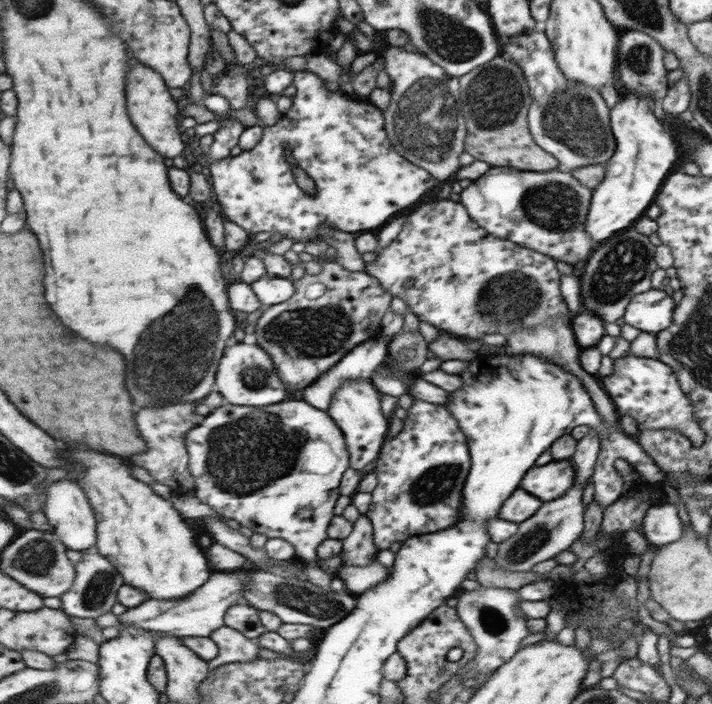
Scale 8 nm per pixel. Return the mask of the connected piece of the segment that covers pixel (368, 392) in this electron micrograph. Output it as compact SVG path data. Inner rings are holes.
M357 378L343 382L330 400L327 414L331 414L331 418L343 426L343 434L347 434L347 450L351 450L351 469L359 472L359 468L378 458L387 432L387 418L379 408L379 394L369 384L369 379Z

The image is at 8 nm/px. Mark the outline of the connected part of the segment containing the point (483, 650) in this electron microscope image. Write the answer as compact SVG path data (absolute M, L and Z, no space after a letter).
M480 587L479 590L463 592L461 596L455 597L457 604L454 607L458 617L465 622L467 630L478 645L477 653L471 658L474 665L470 669L476 670L473 677L476 683L473 686L479 686L487 678L487 673L509 661L517 652L521 640L531 634L526 627L527 618L518 617L515 612L515 606L522 604L522 598L518 592L499 587Z

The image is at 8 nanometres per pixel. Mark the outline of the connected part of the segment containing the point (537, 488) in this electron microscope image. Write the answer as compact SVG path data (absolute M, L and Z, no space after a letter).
M569 460L550 461L543 466L535 466L527 478L523 478L521 490L531 490L535 498L547 502L563 495L571 486L574 473Z

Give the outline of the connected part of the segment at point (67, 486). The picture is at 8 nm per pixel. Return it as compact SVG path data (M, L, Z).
M71 477L55 482L48 490L46 509L43 513L49 523L55 528L55 535L59 537L71 550L94 550L98 546L98 515L95 513L91 499L82 486Z

